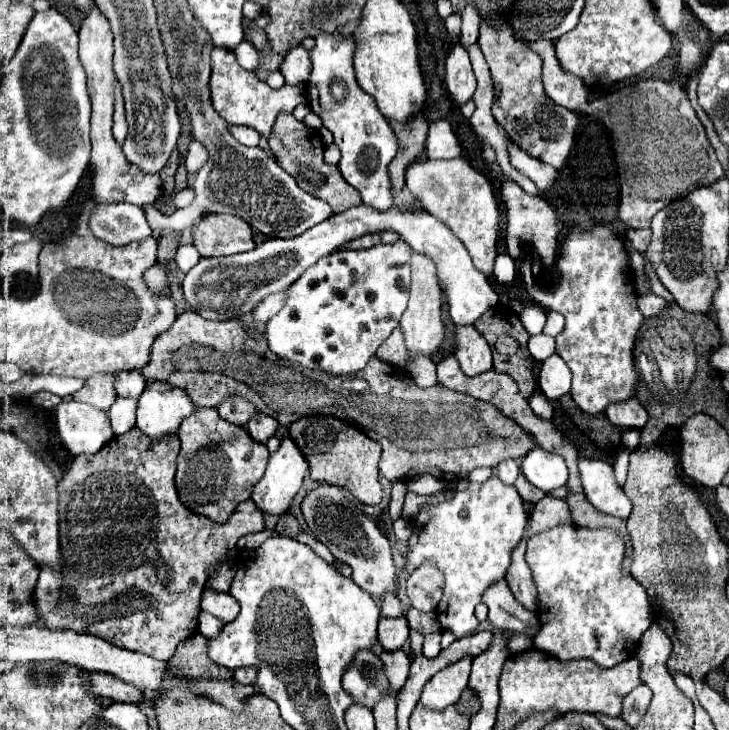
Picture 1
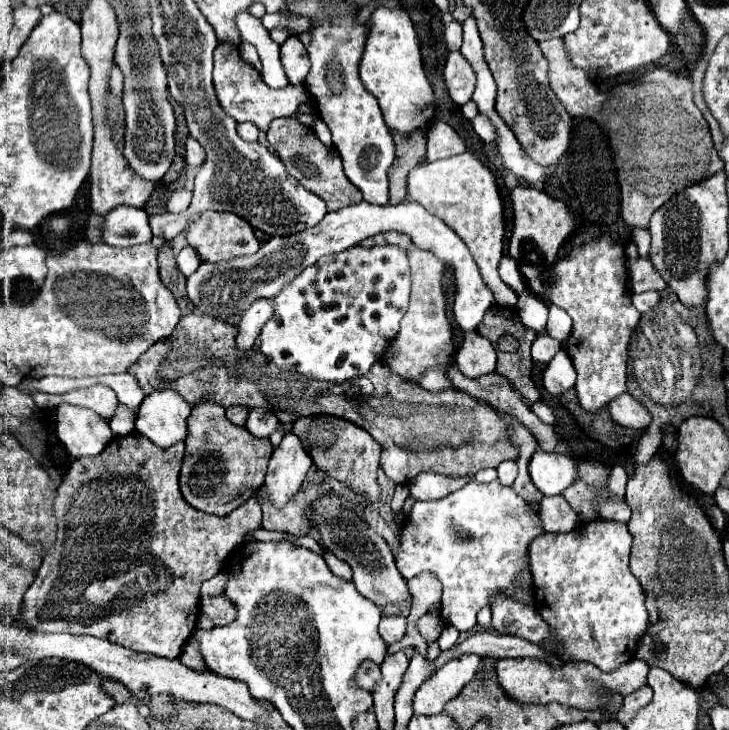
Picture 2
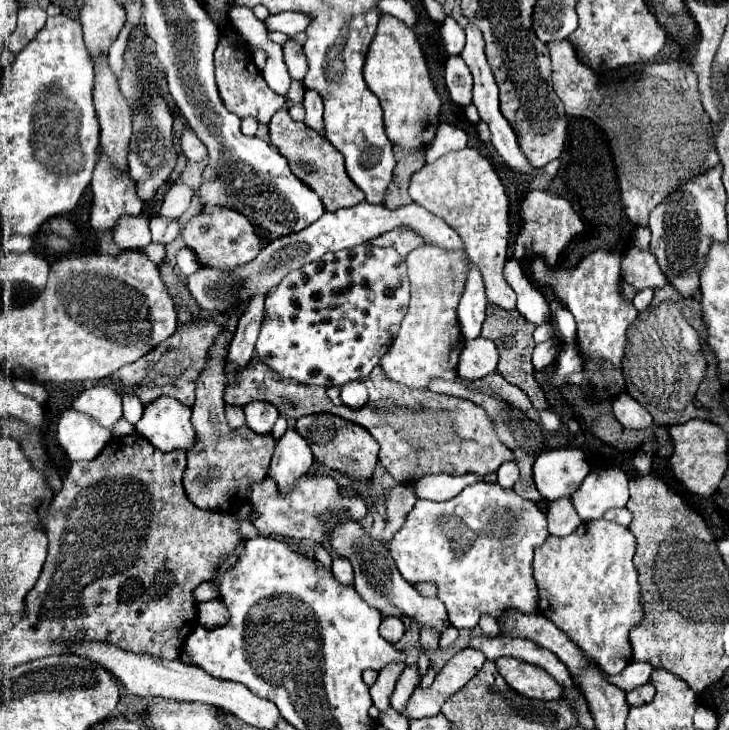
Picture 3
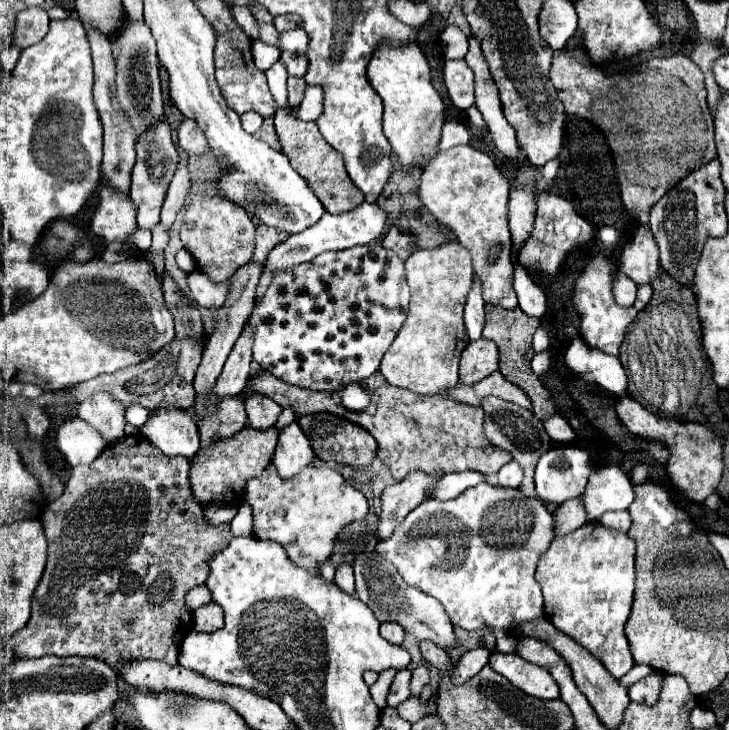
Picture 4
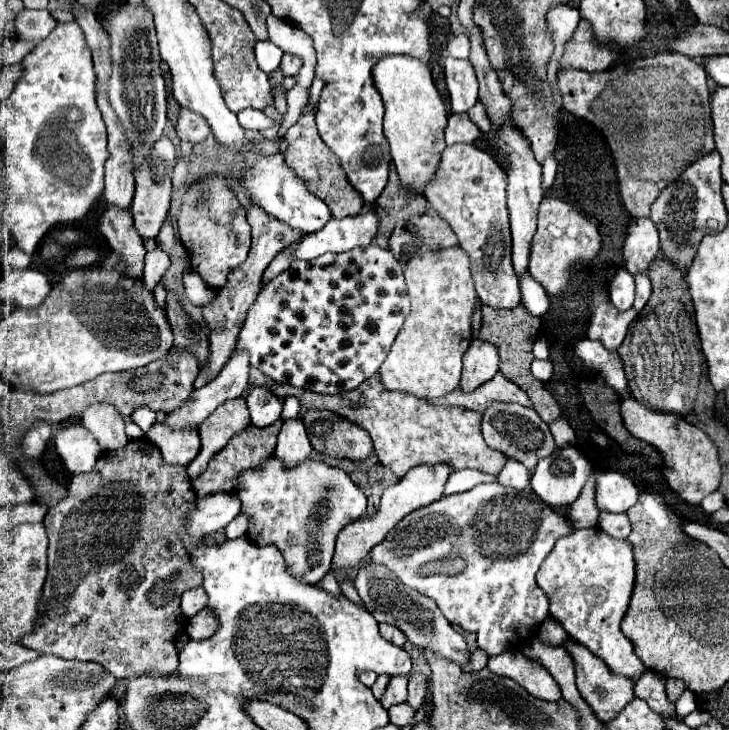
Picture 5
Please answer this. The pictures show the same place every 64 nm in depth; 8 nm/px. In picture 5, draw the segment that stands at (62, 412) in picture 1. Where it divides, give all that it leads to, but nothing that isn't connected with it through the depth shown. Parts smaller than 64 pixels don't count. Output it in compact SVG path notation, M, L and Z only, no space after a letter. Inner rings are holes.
M74 424L74 426L66 426L58 430L54 442L56 442L58 456L64 462L64 468L72 476L92 472L102 452L94 436L82 424Z

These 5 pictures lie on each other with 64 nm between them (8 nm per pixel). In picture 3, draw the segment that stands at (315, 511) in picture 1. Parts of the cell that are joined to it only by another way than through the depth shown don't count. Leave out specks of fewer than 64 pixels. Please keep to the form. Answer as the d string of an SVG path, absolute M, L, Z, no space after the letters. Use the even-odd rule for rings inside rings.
M344 520L344 526L336 526L332 530L330 546L340 556L350 560L350 564L354 568L354 588L356 588L356 592L362 596L362 600L366 604L376 608L382 614L382 618L396 616L396 618L404 620L406 624L416 622L418 630L432 628L438 634L442 634L446 628L450 628L450 620L448 620L448 612L446 612L444 604L438 598L420 596L420 592L400 576L392 556L384 548L384 544L374 540L372 536L368 536L358 522Z

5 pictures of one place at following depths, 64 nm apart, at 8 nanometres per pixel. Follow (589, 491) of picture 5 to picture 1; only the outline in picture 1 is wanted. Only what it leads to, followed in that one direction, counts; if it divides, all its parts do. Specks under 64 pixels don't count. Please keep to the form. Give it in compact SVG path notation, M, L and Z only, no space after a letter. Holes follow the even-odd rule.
M544 496L532 510L530 514L530 528L528 534L538 534L562 524L574 524L572 516L570 516L570 508L566 504L566 500L554 498L554 496Z

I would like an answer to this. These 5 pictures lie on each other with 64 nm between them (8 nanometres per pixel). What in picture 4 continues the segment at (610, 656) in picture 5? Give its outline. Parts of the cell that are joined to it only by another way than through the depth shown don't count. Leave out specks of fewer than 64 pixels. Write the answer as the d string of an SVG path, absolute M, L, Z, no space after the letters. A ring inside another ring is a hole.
M590 522L572 534L556 536L536 570L536 582L544 594L546 618L564 634L594 654L606 670L622 678L636 664L632 660L624 622L634 600L634 552L636 544L624 532L612 532Z

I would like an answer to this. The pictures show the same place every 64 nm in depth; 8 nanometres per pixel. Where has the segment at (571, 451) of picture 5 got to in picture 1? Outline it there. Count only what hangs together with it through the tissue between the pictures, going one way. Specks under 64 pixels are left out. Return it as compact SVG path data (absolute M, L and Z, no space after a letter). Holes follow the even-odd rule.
M534 448L522 458L522 462L524 476L546 494L550 494L556 488L562 488L568 482L566 462L558 454Z

